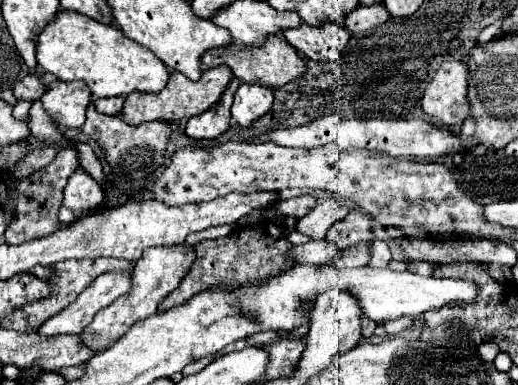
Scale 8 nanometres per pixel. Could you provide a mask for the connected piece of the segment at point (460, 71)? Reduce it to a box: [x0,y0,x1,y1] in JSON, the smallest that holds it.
[422,60,468,126]

